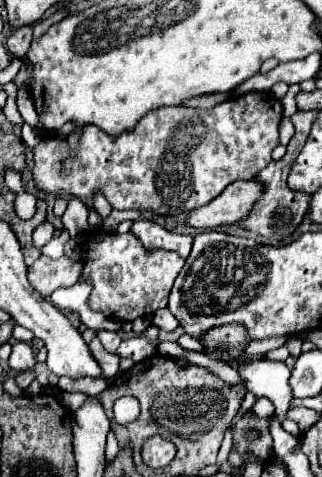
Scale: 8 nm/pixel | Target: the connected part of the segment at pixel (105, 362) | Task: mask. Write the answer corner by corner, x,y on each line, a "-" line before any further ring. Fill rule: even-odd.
94,337
92,339
92,343
88,345
90,347
90,351
92,351
92,355
94,355
94,359
98,361
98,365
102,367
102,373
104,373
104,377
114,377
116,373
118,373
118,355
114,355
114,353
108,353
104,347
102,347
102,343
98,341
98,337

